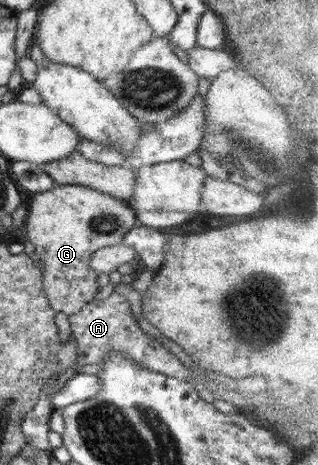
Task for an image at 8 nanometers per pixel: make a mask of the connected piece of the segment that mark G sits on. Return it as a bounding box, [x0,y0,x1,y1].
[24,183,139,316]

